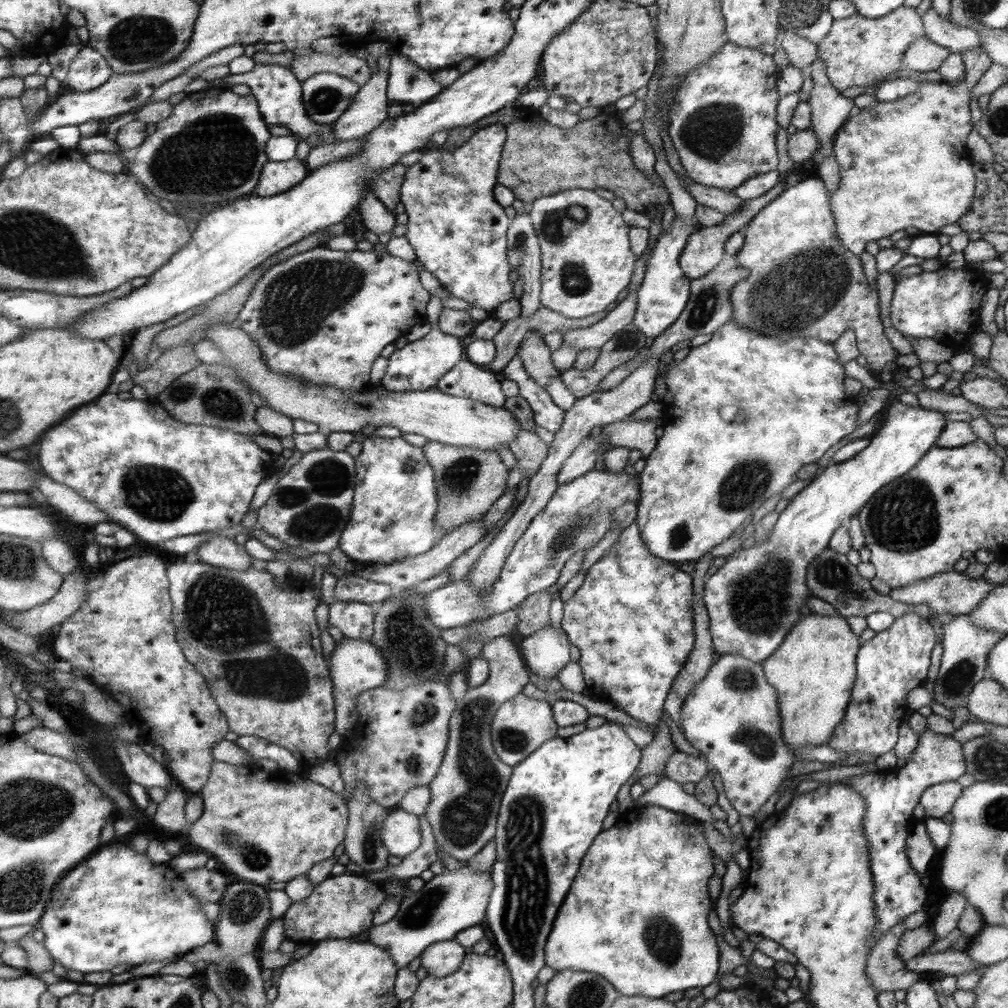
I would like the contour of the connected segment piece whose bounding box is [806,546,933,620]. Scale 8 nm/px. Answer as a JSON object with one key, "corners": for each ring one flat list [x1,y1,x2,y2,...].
{"corners":[[829,546,824,548,809,563,806,569,806,586,812,596,821,598,832,605,836,613,845,620,852,615,866,618,868,614,876,612,888,612,895,619,908,612,928,617,933,614,931,606,927,604,908,604,898,602,889,595,882,595,876,592,871,586,871,580,863,578,856,566,848,563,846,554,834,552]]}

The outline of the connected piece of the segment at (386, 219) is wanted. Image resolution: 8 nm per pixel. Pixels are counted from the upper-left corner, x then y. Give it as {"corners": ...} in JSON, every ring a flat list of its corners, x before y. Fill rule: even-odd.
{"corners":[[369,190,366,193,366,197,362,199,362,203,356,208,359,211,360,217,364,223,364,226,370,232,374,232,380,236,380,234,392,234,394,226,396,226,396,217,390,210,385,208,385,205,374,195,373,190]]}

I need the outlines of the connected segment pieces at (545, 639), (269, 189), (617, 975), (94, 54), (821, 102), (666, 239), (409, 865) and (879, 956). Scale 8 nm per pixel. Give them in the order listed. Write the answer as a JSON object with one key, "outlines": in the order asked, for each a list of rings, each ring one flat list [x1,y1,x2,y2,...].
{"outlines":[[[548,627,524,638,520,651,530,672,542,680,558,678,564,668,571,663,570,640,564,630]],[[294,159,286,162,272,162,263,168,263,177,256,185,256,195,260,197,276,196,287,193,308,178,308,170,302,160]],[[650,806,632,808,612,828,602,830,600,834,597,834,582,858,580,868,570,885,570,890,556,913,554,928,547,938,546,963,548,966,556,971,578,970,599,974,607,978,620,995,627,997,663,998,670,992,686,991,689,988,698,988,698,986,704,988,704,986,716,981,719,977,719,962,722,951,719,949,719,944,716,944,717,936,714,936,714,932,708,926,708,916,710,916,710,910,714,908,712,900,710,900,711,897,708,896,708,882,715,875,714,862,712,861,714,852,710,850,710,846,702,834,702,828,704,828,702,821,696,820,696,817,659,806]],[[87,46,72,63,67,84,77,92,88,92,110,82,115,73,104,54]],[[820,56,812,62,809,71,814,82,808,100,812,107,811,129,818,138,818,155,828,157,833,154,836,134,849,119,855,104,834,88,827,76,826,62]],[[675,216,672,229,668,233,661,233,648,259,645,279,637,291,637,309,632,323,647,336,650,343,678,320,691,298,691,280,684,275,680,258,694,230,697,228,693,228,691,222,686,225,684,220]],[[419,815,420,833,422,844,408,856,403,857,399,865,388,864,383,870,366,873,366,879,382,884,391,877,400,880,408,880,411,877,419,876,434,860,438,860,437,842,433,834,433,828,427,817]],[[901,921,886,934,881,934,878,942,868,953,867,978,878,993,908,990,921,978,919,973,908,970,905,962,897,957,897,946,905,932]]]}

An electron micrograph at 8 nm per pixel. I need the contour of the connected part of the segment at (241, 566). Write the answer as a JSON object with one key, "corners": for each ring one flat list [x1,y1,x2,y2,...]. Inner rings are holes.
{"corners":[[211,536,206,544,193,553,193,557,215,567,238,571,248,570,253,561,243,545,226,536]]}

